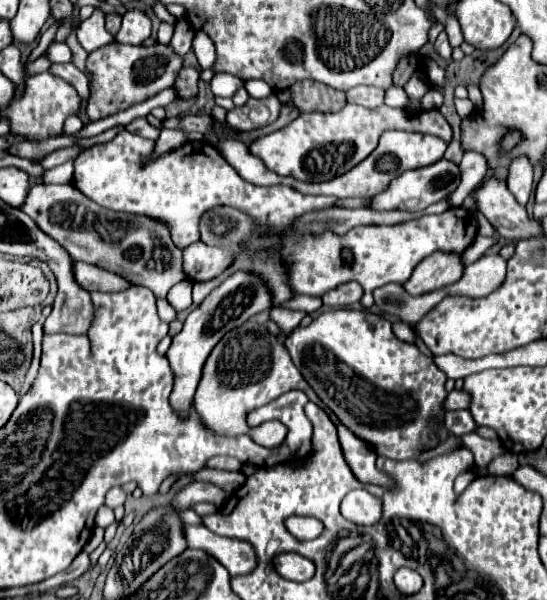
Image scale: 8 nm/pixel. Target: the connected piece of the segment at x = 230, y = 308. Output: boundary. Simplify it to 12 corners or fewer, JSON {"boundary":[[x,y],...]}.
{"boundary":[[236,271],[184,321],[166,353],[170,405],[188,413],[208,353],[272,307],[256,273]]}

